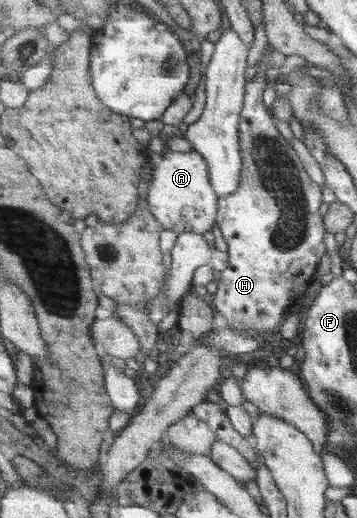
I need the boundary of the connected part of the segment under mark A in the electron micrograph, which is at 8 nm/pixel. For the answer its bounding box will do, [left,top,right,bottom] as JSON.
[147,148,219,235]

